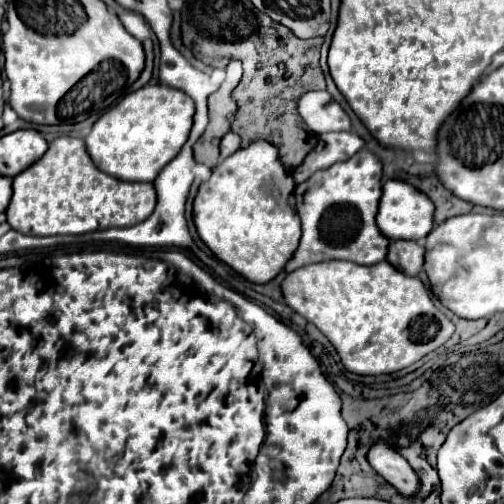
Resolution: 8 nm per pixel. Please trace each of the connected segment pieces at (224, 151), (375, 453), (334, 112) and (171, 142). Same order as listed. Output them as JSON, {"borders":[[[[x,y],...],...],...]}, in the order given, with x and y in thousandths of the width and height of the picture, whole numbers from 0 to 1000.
{"borders":[[[[450,264],[438,276],[438,315],[450,315],[454,308],[462,308],[478,288],[478,272],[470,264]]],[[[760,871],[744,875],[744,883],[728,899],[728,915],[736,927],[768,954],[776,958],[796,982],[823,986],[835,970],[835,954],[819,927],[784,895],[776,883],[768,883]]],[[[605,181],[593,192],[589,220],[629,268],[653,260],[696,260],[696,236],[649,181]]],[[[292,169],[256,185],[232,212],[212,220],[173,268],[173,304],[188,327],[244,359],[308,359],[315,339],[359,300],[383,252],[387,204],[359,177]]]]}

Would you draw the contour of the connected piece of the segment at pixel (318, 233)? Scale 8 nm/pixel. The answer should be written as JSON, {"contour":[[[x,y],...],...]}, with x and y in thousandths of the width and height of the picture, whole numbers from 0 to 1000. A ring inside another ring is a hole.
{"contour":[[[716,296],[696,315],[665,323],[657,327],[657,335],[641,335],[601,367],[589,367],[585,391],[589,419],[601,442],[601,466],[593,494],[554,550],[565,550],[569,542],[601,526],[657,514],[685,514],[712,526],[744,526],[760,518],[768,510],[768,490],[776,478],[760,470],[744,442],[760,371],[756,347],[760,339],[752,315],[740,304]]]}

